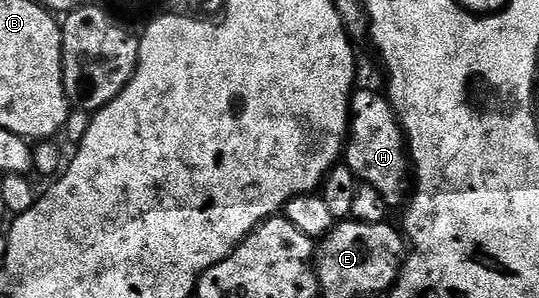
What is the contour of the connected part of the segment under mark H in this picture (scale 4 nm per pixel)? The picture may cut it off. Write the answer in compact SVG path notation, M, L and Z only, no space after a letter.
M376 92L352 93L352 118L348 129L346 163L357 181L369 184L389 206L403 205L410 188L408 141L400 126L400 117L392 109L387 95Z

